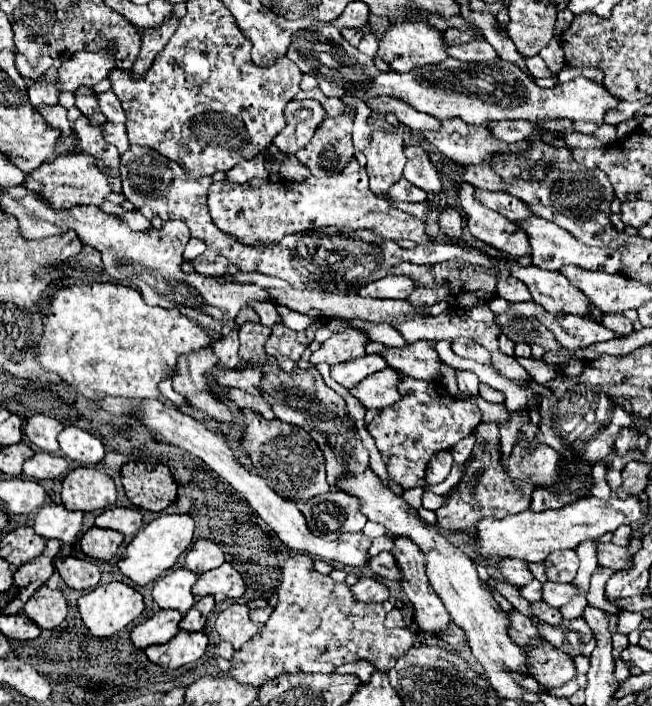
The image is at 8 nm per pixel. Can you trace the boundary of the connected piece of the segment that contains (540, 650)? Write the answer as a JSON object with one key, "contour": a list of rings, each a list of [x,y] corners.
{"contour":[[[540,644],[534,652],[526,652],[526,658],[530,660],[532,678],[546,688],[560,688],[576,676],[572,656],[550,644]]]}

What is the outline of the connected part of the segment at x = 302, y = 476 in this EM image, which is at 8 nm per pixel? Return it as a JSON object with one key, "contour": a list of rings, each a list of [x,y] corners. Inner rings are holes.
{"contour":[[[248,412],[242,446],[254,466],[260,468],[258,474],[262,474],[268,480],[268,486],[274,488],[274,492],[278,492],[282,498],[294,502],[308,500],[310,496],[328,490],[324,456],[306,430],[280,420],[266,420],[258,412]]]}

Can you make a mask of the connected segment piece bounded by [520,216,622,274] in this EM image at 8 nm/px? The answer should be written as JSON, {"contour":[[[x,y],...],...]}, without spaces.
{"contour":[[[532,216],[530,220],[522,220],[520,222],[522,230],[530,236],[530,244],[532,244],[532,264],[544,270],[560,270],[564,266],[578,266],[582,270],[600,270],[600,272],[608,272],[608,274],[618,274],[620,266],[622,266],[622,256],[618,250],[608,250],[608,248],[590,248],[582,242],[578,242],[574,236],[570,236],[566,230],[562,230],[560,226]]]}

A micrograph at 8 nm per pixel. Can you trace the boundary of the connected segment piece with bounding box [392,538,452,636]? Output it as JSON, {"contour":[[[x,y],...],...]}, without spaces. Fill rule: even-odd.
{"contour":[[[394,538],[392,554],[394,558],[396,558],[396,562],[398,562],[402,574],[404,574],[402,590],[406,592],[408,600],[414,604],[418,628],[420,628],[424,634],[428,634],[428,636],[442,634],[452,620],[450,620],[450,614],[448,614],[446,606],[442,604],[442,600],[438,598],[438,594],[434,592],[434,588],[430,588],[430,582],[426,580],[426,572],[424,572],[424,562],[426,562],[426,560],[422,560],[422,552],[418,552],[418,548],[414,548],[414,544],[410,544],[410,540],[406,540],[406,538]]]}

